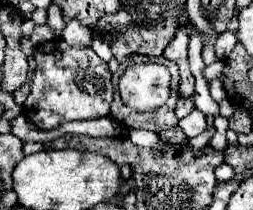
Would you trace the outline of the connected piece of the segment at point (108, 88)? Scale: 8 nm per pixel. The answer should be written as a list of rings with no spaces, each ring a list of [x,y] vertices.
[[[51,40],[35,48],[37,68],[31,80],[31,94],[23,104],[23,114],[39,128],[53,130],[63,122],[109,116],[113,102],[113,84],[105,60],[87,48],[71,48],[63,40]]]

